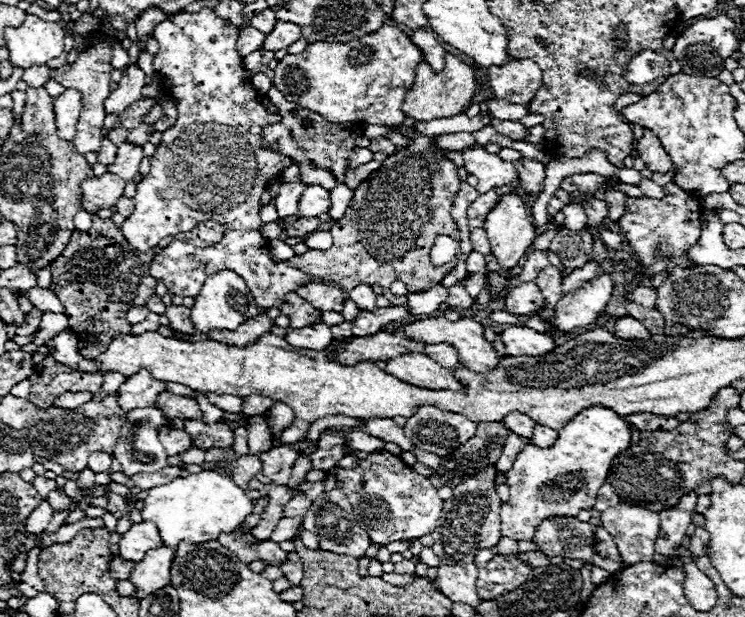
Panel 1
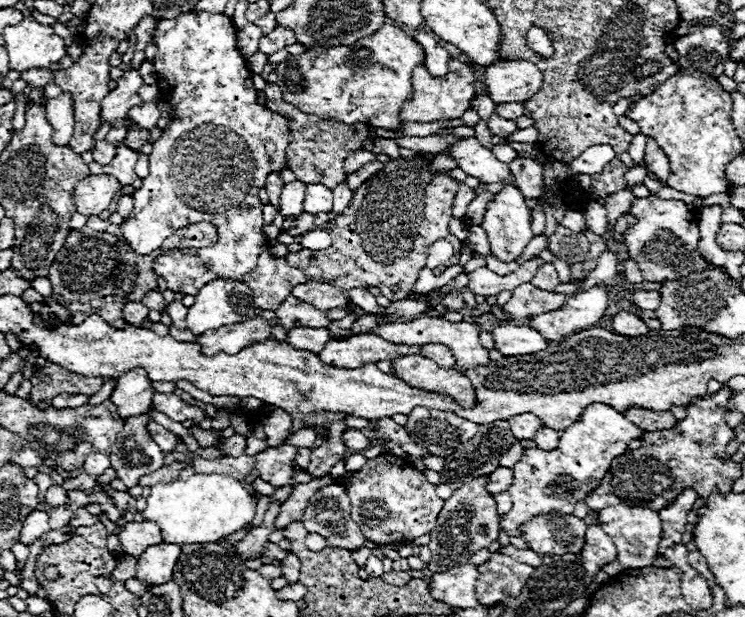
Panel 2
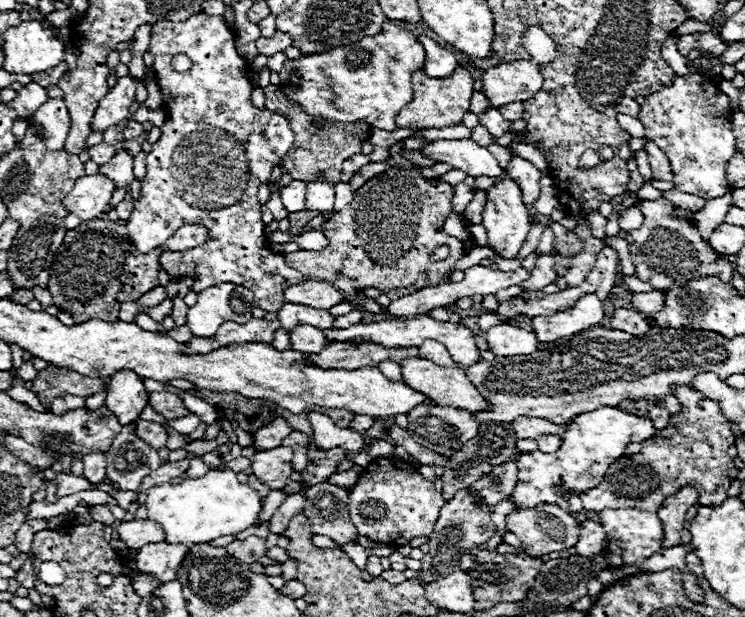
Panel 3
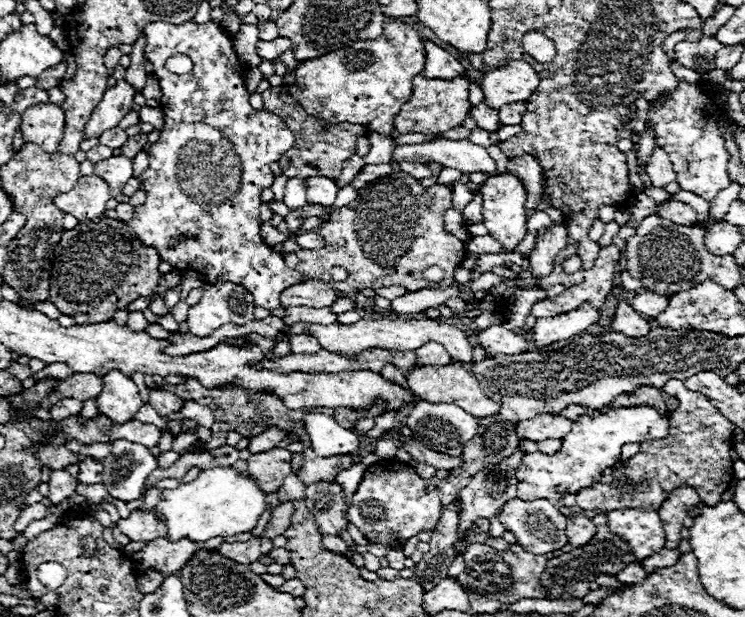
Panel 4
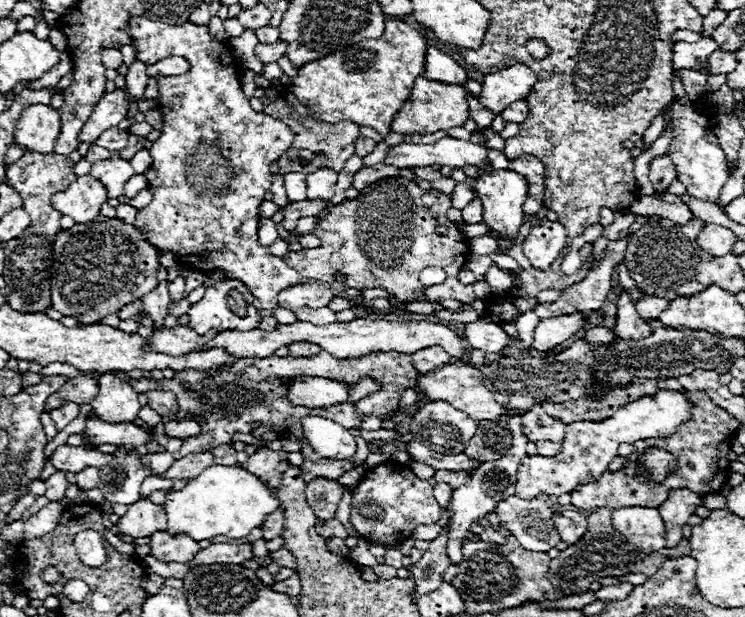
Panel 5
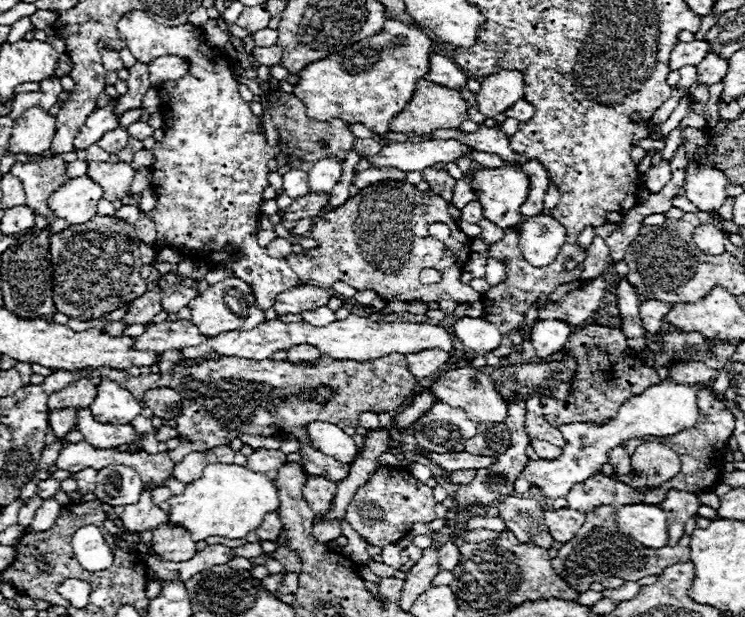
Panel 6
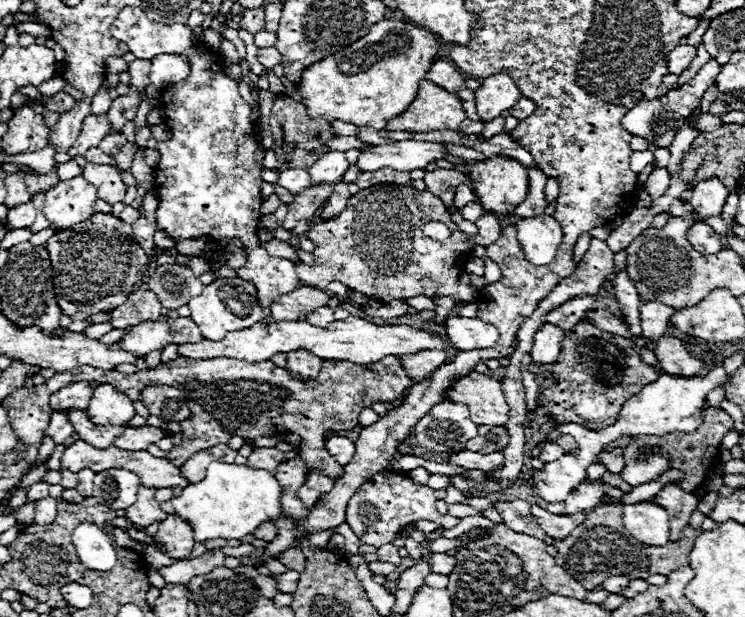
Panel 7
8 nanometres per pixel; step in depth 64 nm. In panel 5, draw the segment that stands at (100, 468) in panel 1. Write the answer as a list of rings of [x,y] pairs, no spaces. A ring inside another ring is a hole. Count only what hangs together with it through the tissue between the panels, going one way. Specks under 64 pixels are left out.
[[[84,468],[80,474],[76,474],[76,484],[82,488],[82,490],[90,490],[98,484],[98,476],[100,476],[100,468]]]

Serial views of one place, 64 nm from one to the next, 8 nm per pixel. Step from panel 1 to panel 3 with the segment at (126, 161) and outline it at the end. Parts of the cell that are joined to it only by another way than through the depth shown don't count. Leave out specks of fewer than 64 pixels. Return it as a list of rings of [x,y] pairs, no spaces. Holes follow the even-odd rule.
[[[120,150],[120,152],[116,152],[116,156],[108,164],[100,166],[100,174],[114,180],[116,188],[126,188],[134,180],[132,168],[134,168],[134,156]]]

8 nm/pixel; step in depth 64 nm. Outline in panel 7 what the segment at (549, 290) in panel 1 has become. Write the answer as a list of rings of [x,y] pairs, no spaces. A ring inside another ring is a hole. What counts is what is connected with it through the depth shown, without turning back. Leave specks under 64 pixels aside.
[[[548,214],[534,216],[532,220],[518,220],[516,230],[520,248],[534,266],[550,264],[564,238],[562,226]]]

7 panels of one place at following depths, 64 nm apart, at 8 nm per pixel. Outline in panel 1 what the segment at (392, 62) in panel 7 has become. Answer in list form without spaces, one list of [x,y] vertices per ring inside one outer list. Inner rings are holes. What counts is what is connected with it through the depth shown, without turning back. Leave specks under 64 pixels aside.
[[[384,24],[376,32],[364,34],[350,42],[312,42],[302,54],[286,54],[274,68],[274,86],[300,108],[318,112],[334,124],[362,122],[378,126],[398,126],[406,118],[402,112],[402,102],[406,92],[414,84],[414,68],[422,60],[424,58],[420,54],[420,48],[416,48],[402,30]]]

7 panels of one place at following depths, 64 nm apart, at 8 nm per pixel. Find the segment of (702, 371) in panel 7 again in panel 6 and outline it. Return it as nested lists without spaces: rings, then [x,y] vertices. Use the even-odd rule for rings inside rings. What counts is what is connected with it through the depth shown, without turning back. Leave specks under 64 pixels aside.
[[[688,362],[686,366],[674,366],[670,370],[670,378],[678,384],[688,384],[688,386],[694,386],[694,384],[706,384],[706,382],[714,382],[718,376],[718,370],[712,370],[712,368],[706,368],[704,364],[700,362]]]

